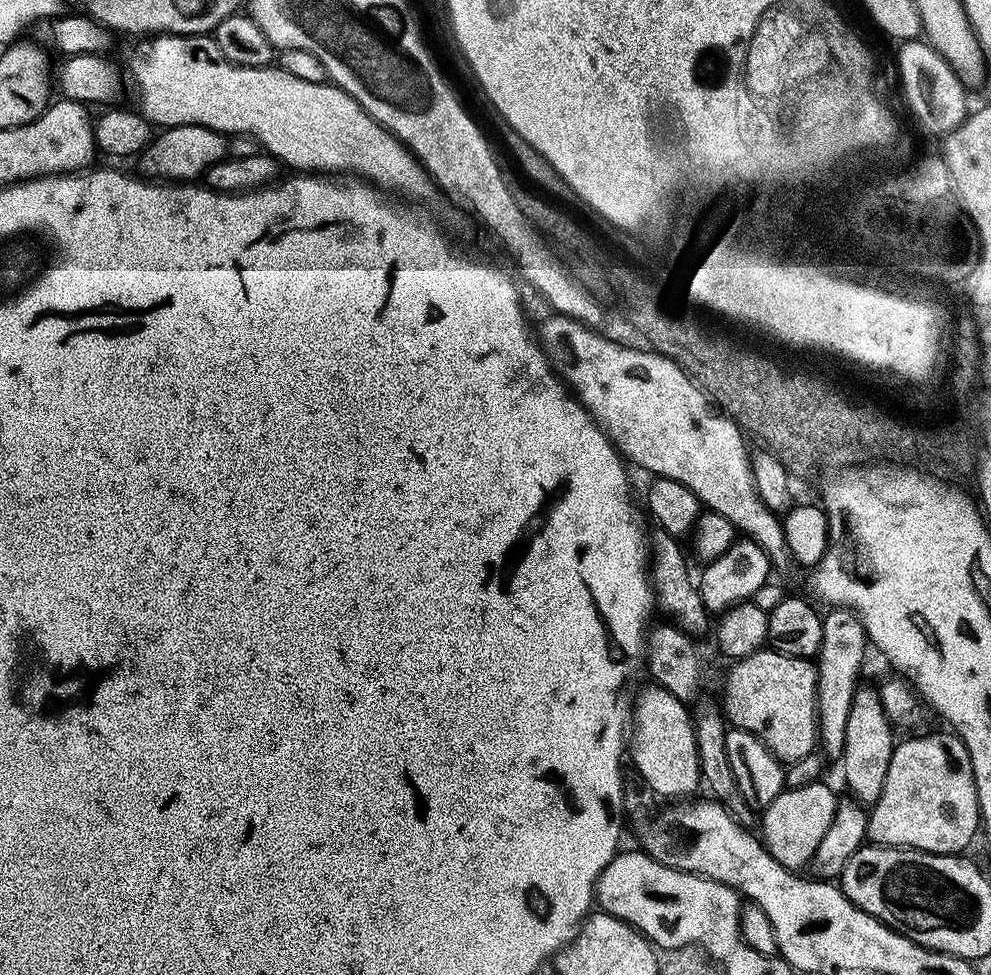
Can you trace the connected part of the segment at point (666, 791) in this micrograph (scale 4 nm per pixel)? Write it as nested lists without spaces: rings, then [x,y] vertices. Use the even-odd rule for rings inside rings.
[[[651,686],[644,693],[637,695],[634,700],[634,723],[630,729],[630,764],[632,764],[635,771],[644,780],[644,786],[649,792],[656,793],[657,797],[664,798],[664,796],[684,796],[680,798],[692,798],[697,795],[696,791],[701,791],[702,781],[700,778],[700,759],[698,758],[698,742],[696,741],[696,725],[694,723],[693,713],[690,711],[688,713],[689,705],[683,700],[679,700],[668,690],[659,687]]]

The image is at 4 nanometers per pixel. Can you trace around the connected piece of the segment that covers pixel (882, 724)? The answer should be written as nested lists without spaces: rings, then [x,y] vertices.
[[[857,687],[850,708],[850,717],[847,718],[844,752],[840,757],[844,780],[851,791],[851,797],[857,803],[871,806],[881,796],[890,758],[893,757],[896,745],[896,737],[894,738],[892,731],[894,728],[885,714],[879,691],[875,687]]]

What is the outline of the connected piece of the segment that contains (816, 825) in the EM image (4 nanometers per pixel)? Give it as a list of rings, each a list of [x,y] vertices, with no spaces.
[[[824,782],[802,786],[800,789],[785,787],[784,791],[778,794],[778,798],[774,798],[774,802],[770,802],[762,810],[761,816],[764,817],[760,820],[758,832],[765,848],[775,860],[782,862],[782,866],[786,866],[790,870],[807,869],[808,863],[814,858],[814,850],[818,850],[818,842],[822,842],[822,838],[826,838],[826,830],[830,830],[830,826],[834,822],[837,803],[838,796],[835,796],[824,785]]]

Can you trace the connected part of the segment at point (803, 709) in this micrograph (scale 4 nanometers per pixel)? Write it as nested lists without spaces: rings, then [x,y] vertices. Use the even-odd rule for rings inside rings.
[[[765,646],[731,666],[724,680],[722,707],[727,723],[754,734],[785,766],[815,753],[818,748],[815,663],[803,656],[786,656]]]

